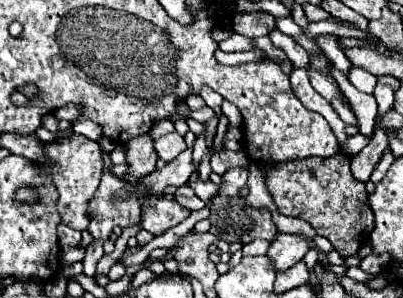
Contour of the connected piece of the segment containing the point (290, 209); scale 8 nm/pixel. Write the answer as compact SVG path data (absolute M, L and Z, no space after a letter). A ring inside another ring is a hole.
M340 151L328 159L306 157L270 165L266 169L266 187L282 215L310 223L342 257L356 255L374 229L374 213L368 205L368 191L350 173L350 157Z

